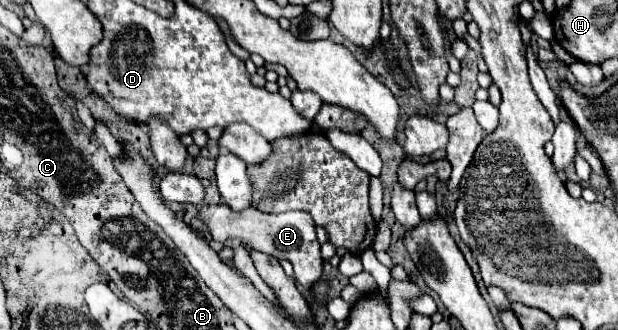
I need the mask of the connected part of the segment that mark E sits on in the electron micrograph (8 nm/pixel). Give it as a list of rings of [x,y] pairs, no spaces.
[[[219,203],[219,205],[199,207],[195,219],[209,231],[213,241],[235,243],[235,245],[241,243],[241,245],[257,249],[265,255],[291,261],[291,265],[295,269],[295,283],[301,291],[311,291],[311,287],[321,277],[323,259],[321,259],[321,253],[319,253],[317,237],[315,237],[315,225],[309,219],[309,215],[303,213],[303,211],[289,211],[289,213],[269,215],[269,213],[263,213],[255,207],[249,207],[241,213],[235,213],[227,205]]]

